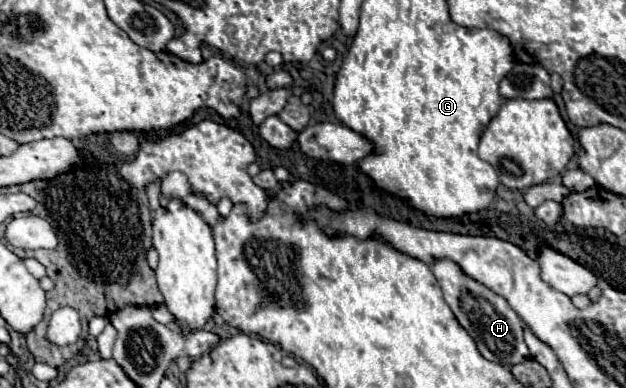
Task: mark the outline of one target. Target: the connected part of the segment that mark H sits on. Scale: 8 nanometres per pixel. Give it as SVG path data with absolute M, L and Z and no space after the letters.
M439 258L433 266L433 274L443 290L445 302L453 310L459 324L469 332L469 336L475 340L479 352L483 358L497 362L501 366L513 366L529 358L529 348L523 342L523 324L517 312L493 290L489 290L485 284L469 278L461 266L457 266L453 260Z

